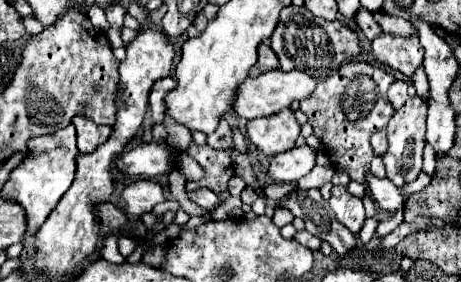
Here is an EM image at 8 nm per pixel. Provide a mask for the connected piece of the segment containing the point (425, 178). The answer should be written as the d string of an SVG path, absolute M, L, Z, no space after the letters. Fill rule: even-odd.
M421 172L416 180L405 184L402 190L408 194L422 191L431 182L431 177Z

